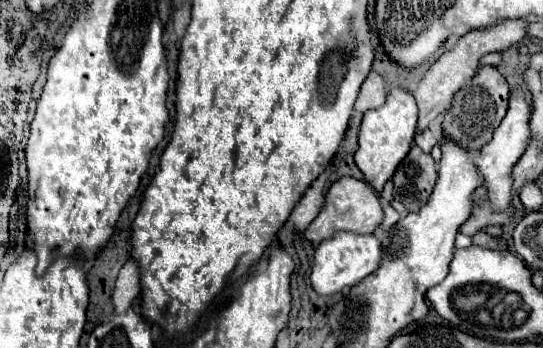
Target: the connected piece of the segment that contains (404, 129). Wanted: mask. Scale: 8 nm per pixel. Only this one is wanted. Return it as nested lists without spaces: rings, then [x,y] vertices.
[[[394,87],[386,97],[386,105],[364,113],[364,119],[360,123],[360,133],[358,133],[358,151],[354,153],[354,161],[364,175],[364,181],[370,183],[376,193],[382,193],[384,183],[394,175],[396,167],[408,155],[414,143],[416,123],[418,123],[416,99],[404,87]]]

